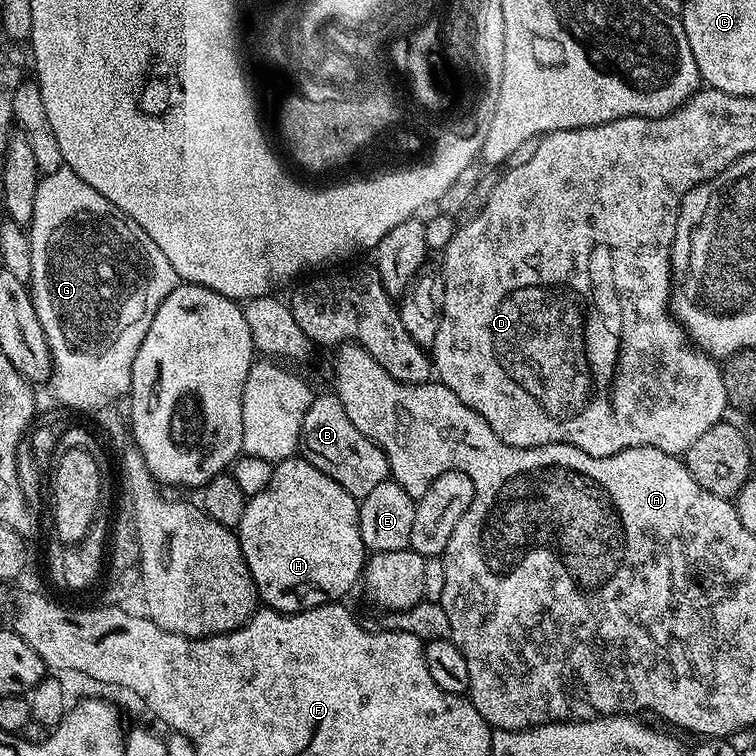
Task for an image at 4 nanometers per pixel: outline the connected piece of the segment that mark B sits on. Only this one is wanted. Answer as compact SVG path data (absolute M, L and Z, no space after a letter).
M334 394L313 395L310 410L306 410L306 418L302 418L299 451L304 459L318 466L322 474L330 474L342 490L357 498L370 494L374 486L390 476L386 454L373 440L366 438L362 430L355 428L350 418L346 418L346 410L342 410L342 402Z

